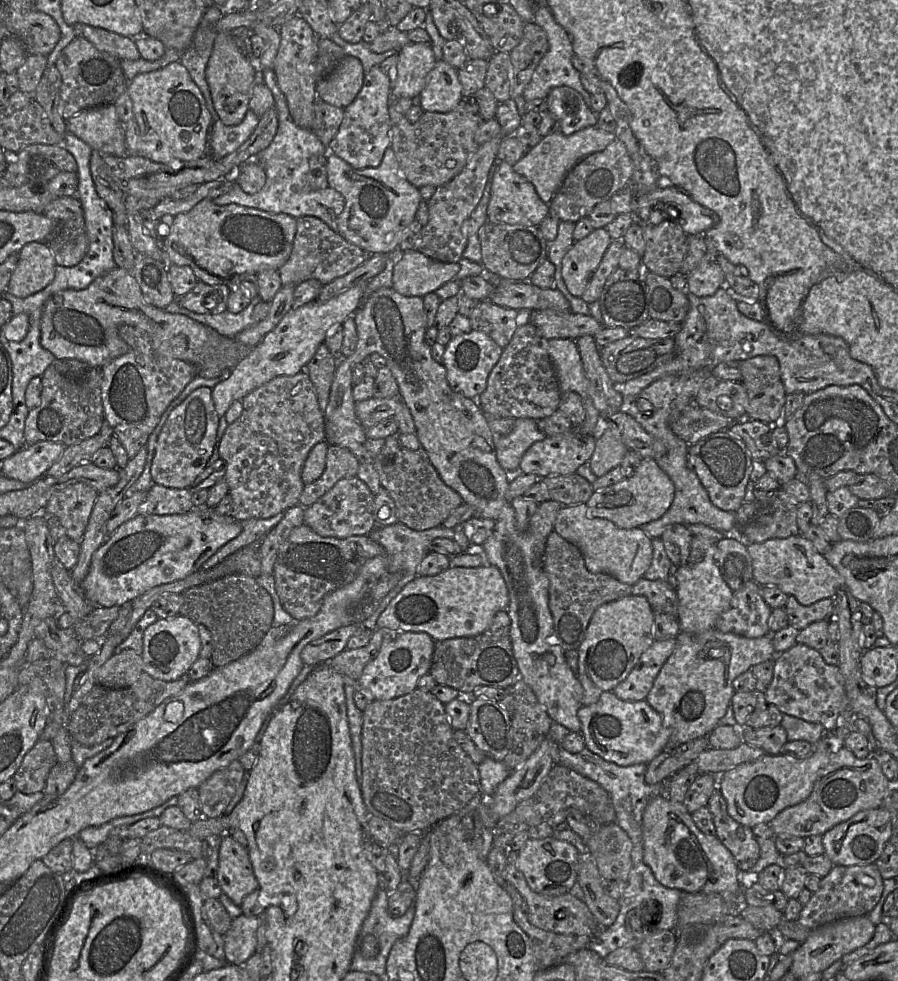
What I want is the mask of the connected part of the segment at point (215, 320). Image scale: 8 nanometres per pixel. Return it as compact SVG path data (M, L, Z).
M259 297L253 298L251 304L239 313L226 310L219 314L198 314L182 307L177 300L170 303L164 310L185 315L216 330L221 335L234 338L238 333L258 322L253 316L253 310L255 305L261 301L263 300Z

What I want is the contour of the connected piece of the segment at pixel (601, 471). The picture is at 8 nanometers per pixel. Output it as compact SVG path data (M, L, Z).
M608 421L607 429L600 429L596 440L595 449L589 464L592 472L597 476L603 476L611 469L620 466L628 448L620 439L617 427Z

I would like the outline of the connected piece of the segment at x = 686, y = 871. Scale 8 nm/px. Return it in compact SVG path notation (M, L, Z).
M659 795L652 798L647 804L643 815L642 815L642 834L643 834L643 859L646 865L652 870L656 880L663 886L678 889L682 892L689 893L730 893L738 892L742 890L742 884L746 882L749 878L744 876L735 863L735 859L731 852L721 843L716 835L706 835L704 834L692 820L692 813L690 813L684 806L683 802L675 802L667 798L666 795Z

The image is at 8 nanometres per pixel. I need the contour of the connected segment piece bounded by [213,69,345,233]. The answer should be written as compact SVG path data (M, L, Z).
M263 69L258 73L258 78L273 93L278 115L278 128L272 142L252 159L264 168L266 183L255 194L245 193L237 183L234 183L227 193L216 197L213 202L217 205L238 204L269 213L287 214L296 219L304 216L313 216L321 219L333 231L338 233L338 217L345 208L345 198L330 186L321 190L312 190L307 182L310 158L313 155L327 155L328 149L311 130L301 128L294 122L289 112L286 98L276 82L273 70Z

